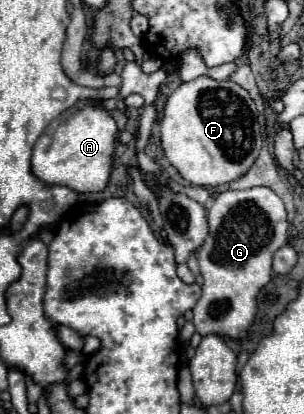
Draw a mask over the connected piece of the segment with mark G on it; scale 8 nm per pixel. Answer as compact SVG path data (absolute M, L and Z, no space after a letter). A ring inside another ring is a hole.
M252 187L246 191L224 191L220 193L208 209L208 237L198 249L198 263L200 273L204 277L202 297L192 309L192 323L196 333L202 337L214 333L218 337L230 339L244 339L248 329L252 327L256 313L258 313L258 293L272 277L272 257L274 253L288 243L288 219L282 199L268 187Z

